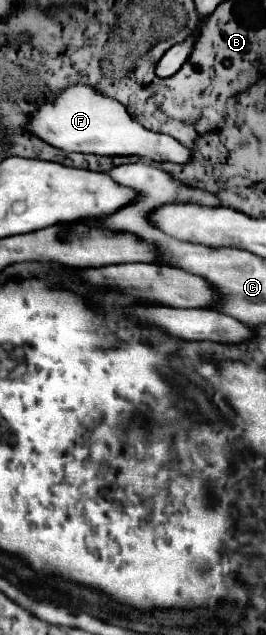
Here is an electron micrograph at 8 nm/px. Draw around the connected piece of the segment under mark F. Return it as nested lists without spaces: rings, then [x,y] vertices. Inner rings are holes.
[[[89,85],[69,87],[53,103],[45,103],[29,123],[29,131],[43,141],[47,141],[53,147],[75,151],[75,153],[95,153],[95,155],[139,155],[147,161],[169,161],[177,165],[185,165],[193,161],[193,151],[185,145],[181,145],[177,139],[153,133],[145,127],[141,127],[133,117],[127,113],[127,109],[99,91],[95,91]]]

